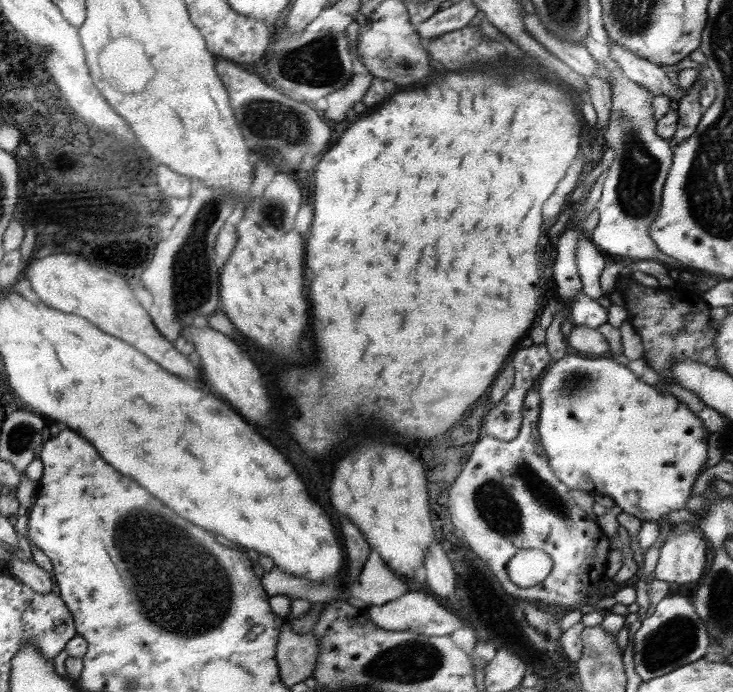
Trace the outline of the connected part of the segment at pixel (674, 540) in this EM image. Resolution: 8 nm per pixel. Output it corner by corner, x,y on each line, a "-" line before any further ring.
694,526
684,533
669,535
668,540
660,548
660,556
656,564
654,576
678,585
698,586
705,575
707,548
710,546
699,528

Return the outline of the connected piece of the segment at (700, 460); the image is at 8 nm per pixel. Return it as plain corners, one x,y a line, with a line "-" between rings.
566,354
564,357
552,361
542,375
538,386
538,393
541,398
538,432
540,433
540,444
546,452
549,465
558,480
567,484
570,489
585,490
593,495
604,494
610,496
615,505
622,508
622,512
626,512
630,516
636,516
641,522
657,522
663,516
667,516
669,512
685,508
690,493
694,490
694,481
702,473
702,468
708,460
708,436
711,434
704,428
702,420
690,411
686,404
668,391
660,394
654,388
655,386
645,384
611,355
590,359

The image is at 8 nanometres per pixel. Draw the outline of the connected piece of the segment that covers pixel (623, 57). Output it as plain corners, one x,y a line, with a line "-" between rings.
610,40
608,45
611,58
617,62
618,68
622,70
626,78
645,86
653,96
666,94
671,101
682,100
686,92
678,86
678,83
674,84
659,65
636,56
631,50
613,40

